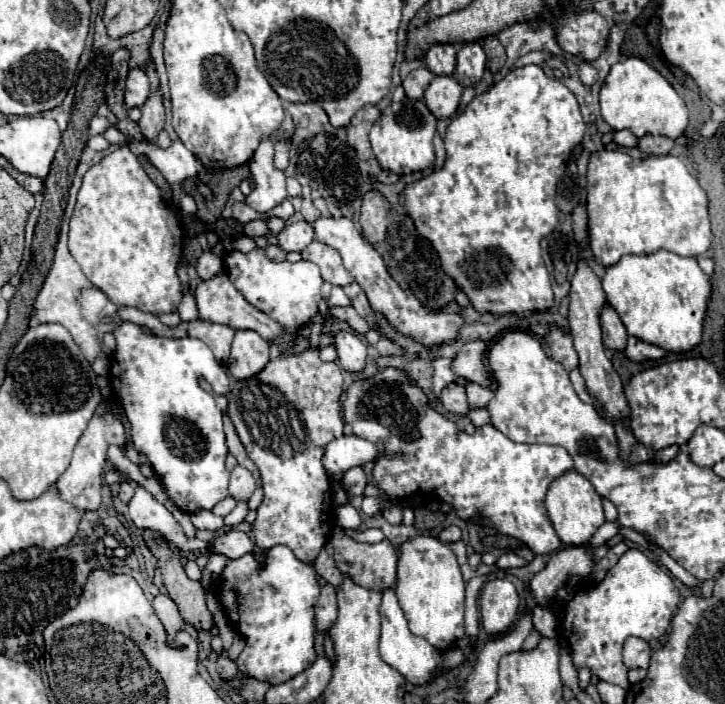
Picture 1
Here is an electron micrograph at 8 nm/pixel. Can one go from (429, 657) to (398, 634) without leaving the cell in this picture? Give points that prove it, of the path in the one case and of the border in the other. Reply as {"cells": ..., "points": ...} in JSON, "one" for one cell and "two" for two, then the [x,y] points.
{"cells":"one","points":[[411,652]]}

